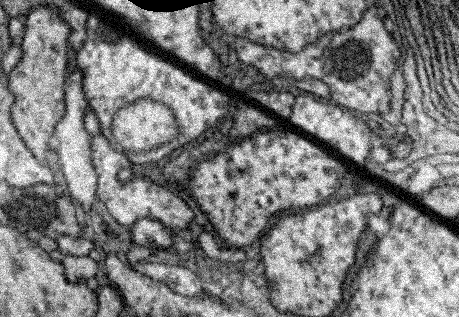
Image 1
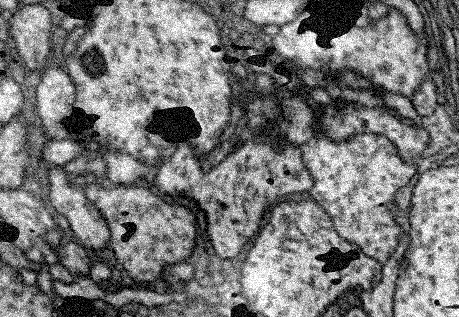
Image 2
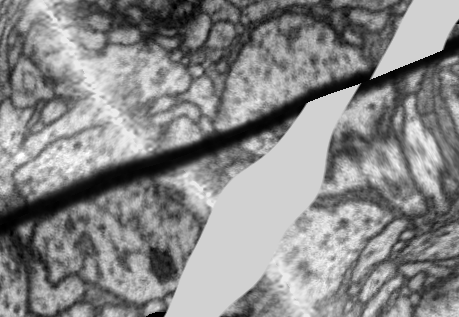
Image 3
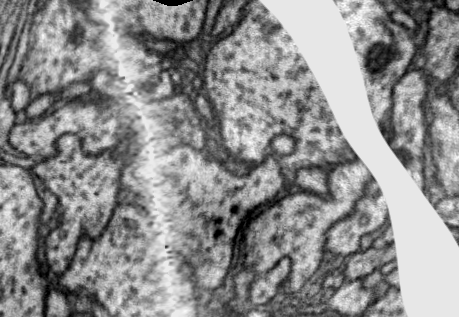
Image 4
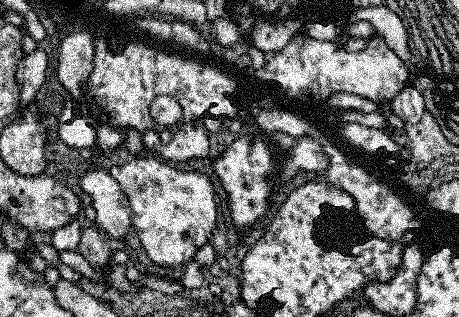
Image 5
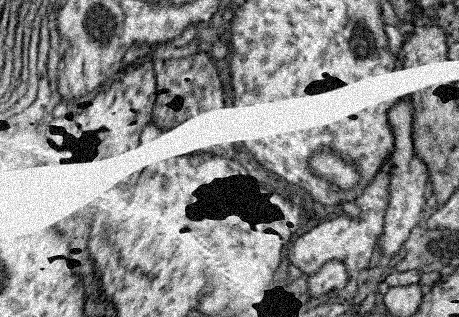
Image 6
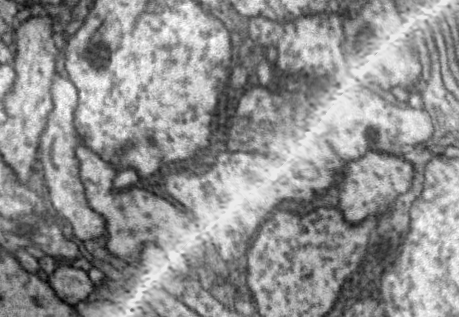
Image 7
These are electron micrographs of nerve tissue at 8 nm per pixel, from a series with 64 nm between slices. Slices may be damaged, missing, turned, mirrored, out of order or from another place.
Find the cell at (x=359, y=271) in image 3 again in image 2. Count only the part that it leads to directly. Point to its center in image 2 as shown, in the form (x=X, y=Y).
(x=91, y=230)

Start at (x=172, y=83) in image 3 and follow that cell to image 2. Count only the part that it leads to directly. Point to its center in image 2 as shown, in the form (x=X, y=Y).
(x=392, y=57)

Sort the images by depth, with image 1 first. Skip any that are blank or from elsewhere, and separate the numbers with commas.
1, 6, 7, 4, 2, 5, 3

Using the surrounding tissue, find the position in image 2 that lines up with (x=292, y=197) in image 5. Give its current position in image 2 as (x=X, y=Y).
(x=276, y=213)

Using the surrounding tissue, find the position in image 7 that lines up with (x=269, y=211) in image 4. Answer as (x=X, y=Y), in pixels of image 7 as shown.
(x=174, y=207)

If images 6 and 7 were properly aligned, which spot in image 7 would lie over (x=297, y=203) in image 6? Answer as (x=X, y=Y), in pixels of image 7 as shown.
(x=174, y=179)

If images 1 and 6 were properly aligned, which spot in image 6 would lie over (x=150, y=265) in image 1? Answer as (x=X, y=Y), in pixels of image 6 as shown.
(x=336, y=301)

